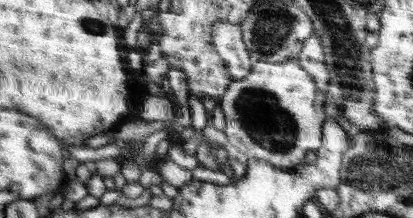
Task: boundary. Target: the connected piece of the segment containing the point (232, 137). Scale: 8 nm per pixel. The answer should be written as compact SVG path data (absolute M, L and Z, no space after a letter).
M294 59L285 62L264 62L259 60L252 64L250 73L240 81L232 82L227 92L218 103L224 112L225 127L223 132L231 145L245 154L248 159L257 158L273 164L275 168L291 169L303 163L309 150L317 152L321 147L321 128L325 124L326 90L316 85L315 79Z

